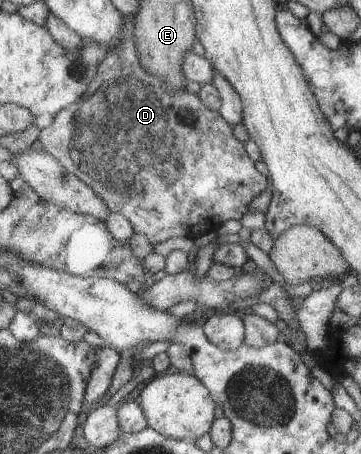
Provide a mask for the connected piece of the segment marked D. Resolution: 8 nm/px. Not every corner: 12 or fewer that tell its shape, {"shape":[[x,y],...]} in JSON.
{"shape":[[135,17],[37,141],[153,245],[268,180]]}

